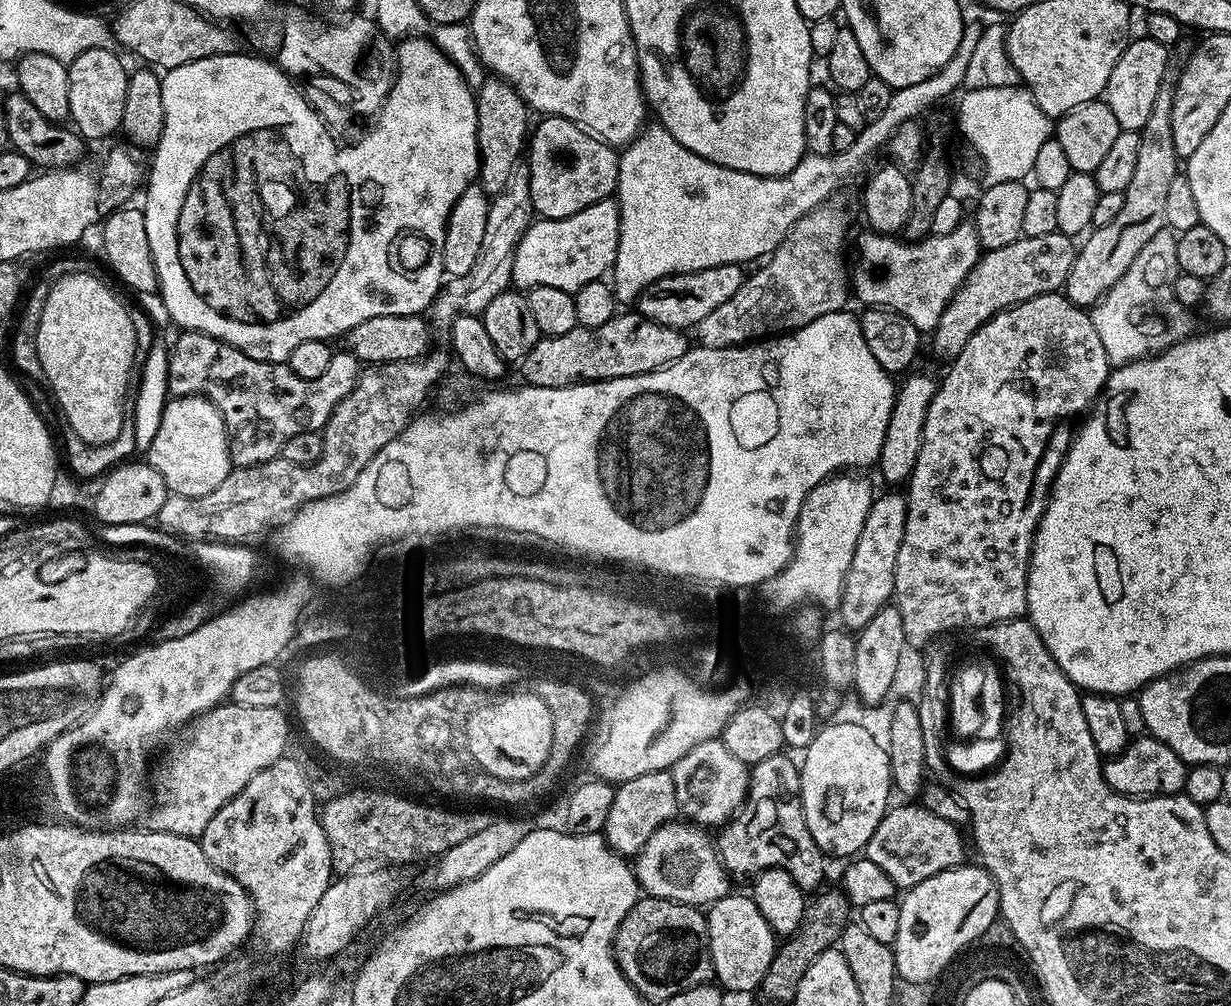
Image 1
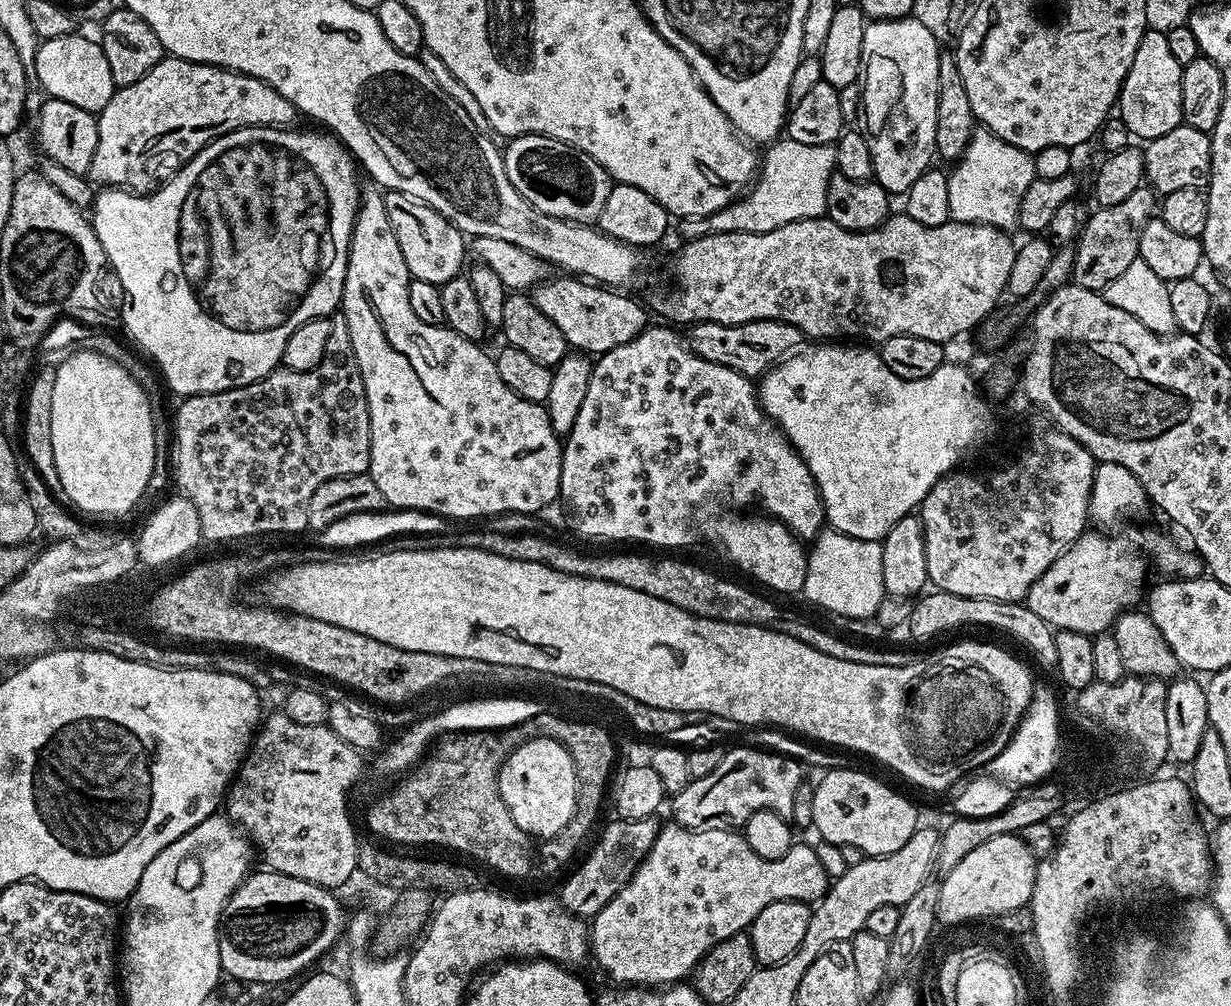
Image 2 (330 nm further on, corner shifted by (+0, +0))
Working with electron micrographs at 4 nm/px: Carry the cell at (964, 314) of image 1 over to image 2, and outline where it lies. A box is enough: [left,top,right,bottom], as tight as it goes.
[1071,186,1158,293]

